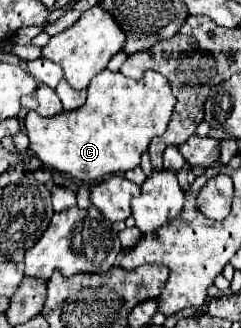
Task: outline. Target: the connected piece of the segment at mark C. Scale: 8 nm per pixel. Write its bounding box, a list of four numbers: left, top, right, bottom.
[24,70,176,182]

